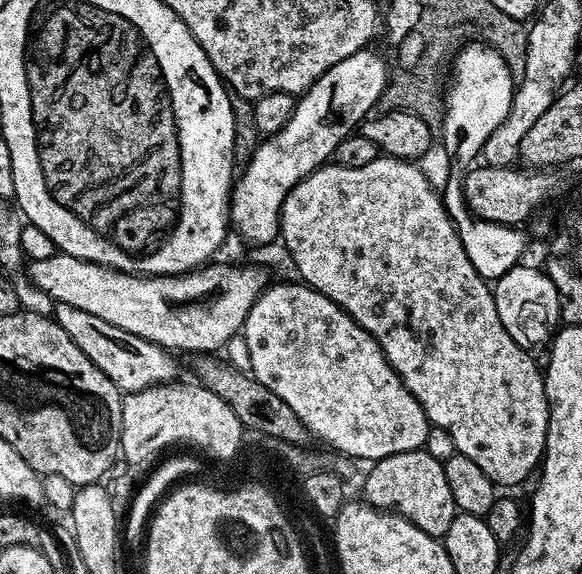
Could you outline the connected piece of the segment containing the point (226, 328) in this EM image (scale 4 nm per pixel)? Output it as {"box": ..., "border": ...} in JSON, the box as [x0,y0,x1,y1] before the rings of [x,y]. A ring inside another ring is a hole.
{"box":[26,254,270,354],"border":[[[57,254],[46,258],[45,260],[33,260],[27,265],[26,273],[27,279],[34,286],[38,286],[42,290],[46,290],[46,294],[50,294],[50,298],[56,304],[69,304],[78,310],[82,310],[86,314],[94,314],[94,318],[102,318],[102,322],[110,322],[110,326],[118,326],[122,330],[126,330],[130,334],[138,334],[138,338],[146,338],[152,344],[159,344],[160,347],[169,350],[177,350],[181,348],[187,354],[212,354],[220,348],[232,335],[239,333],[243,329],[246,322],[246,314],[250,314],[250,306],[254,306],[254,302],[260,295],[263,294],[264,289],[270,283],[269,273],[263,267],[247,266],[248,268],[239,268],[236,264],[216,264],[217,262],[209,262],[193,271],[184,272],[181,276],[150,276],[147,274],[137,274],[134,272],[119,272],[117,268],[107,268],[105,264],[95,264],[94,262],[86,262],[82,258],[74,258],[73,256],[65,256]]]}

